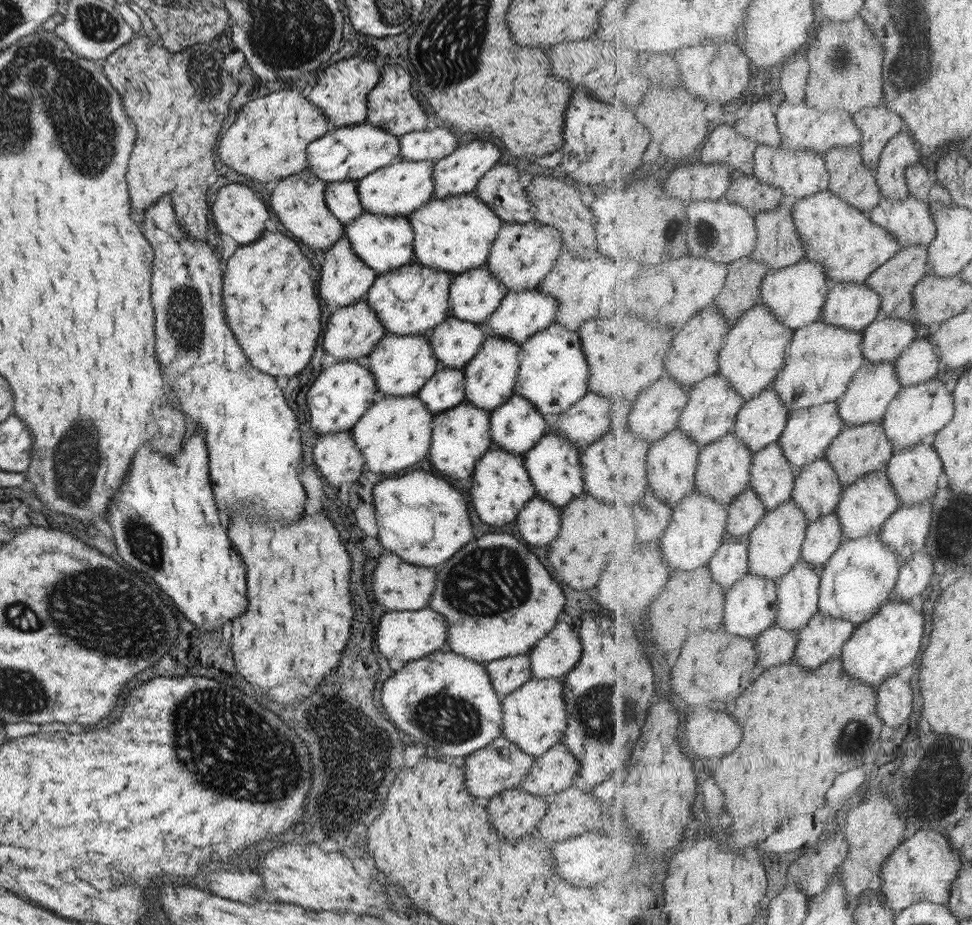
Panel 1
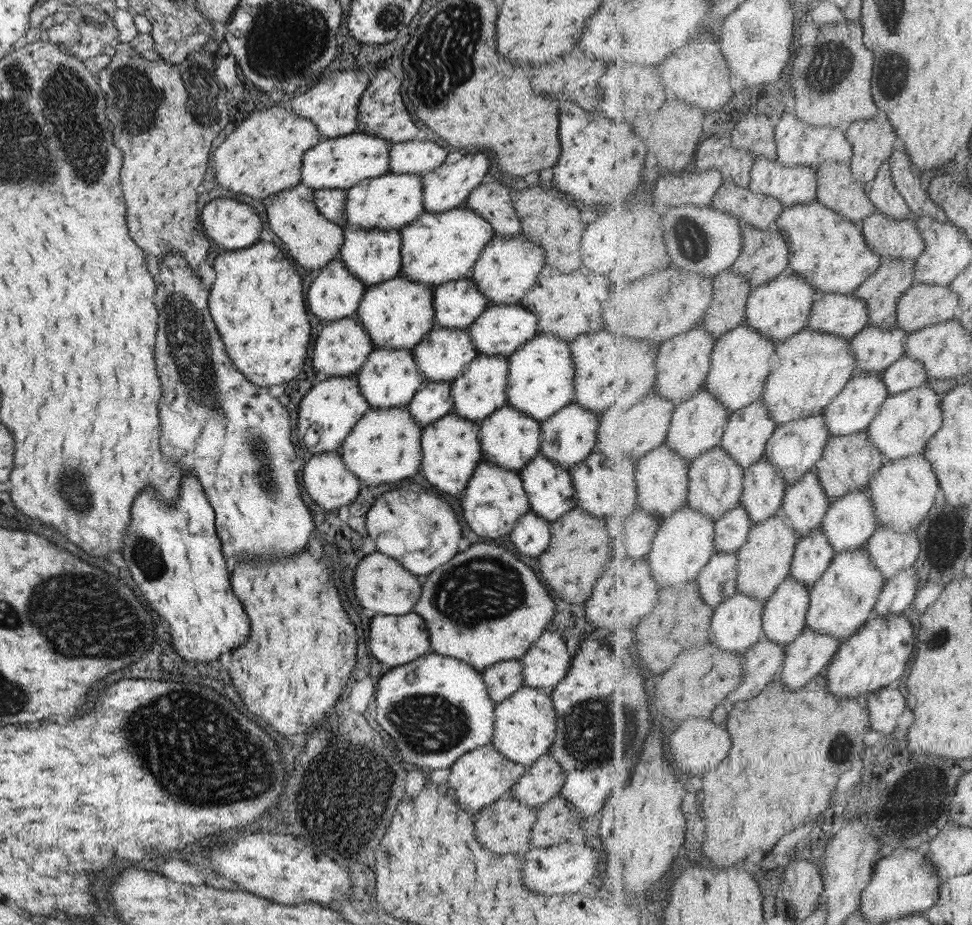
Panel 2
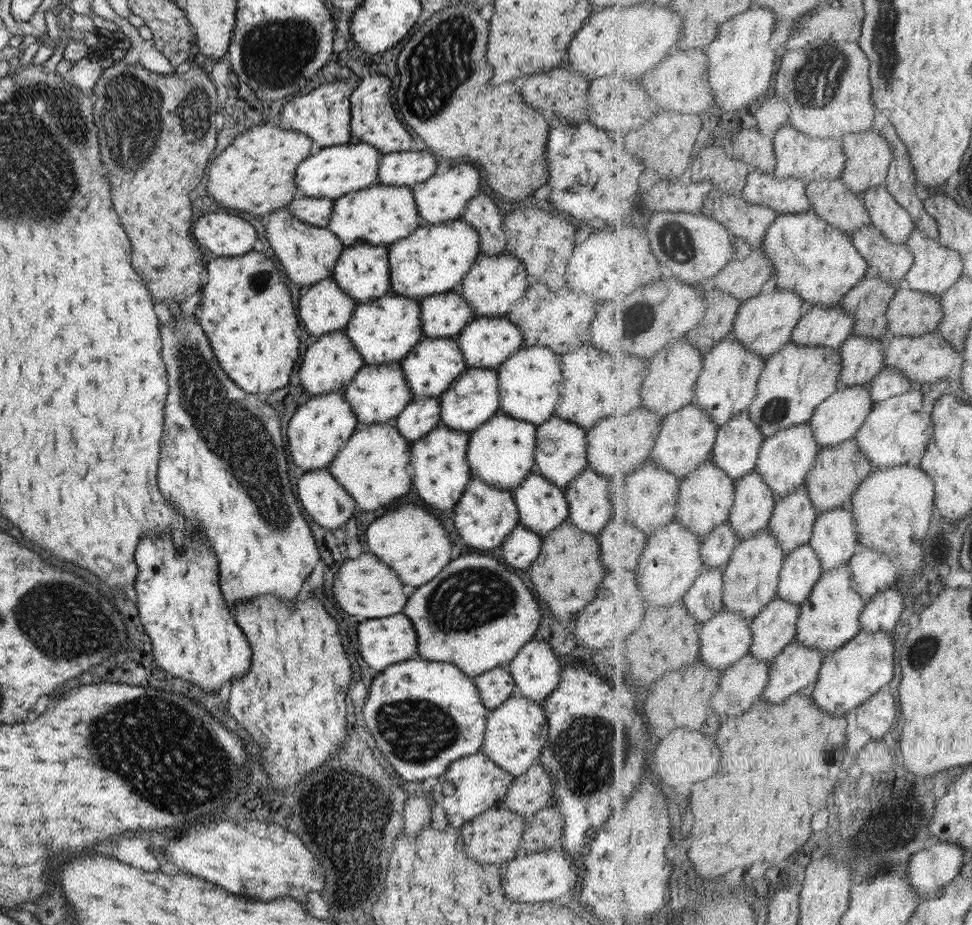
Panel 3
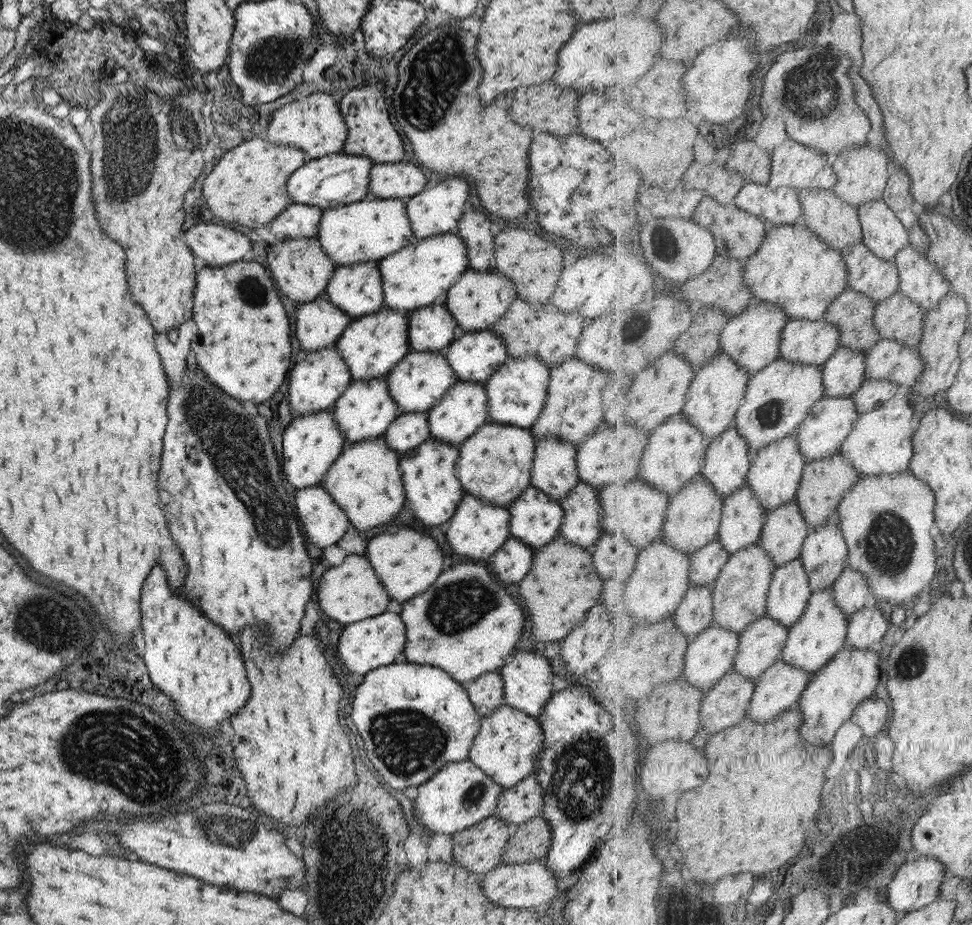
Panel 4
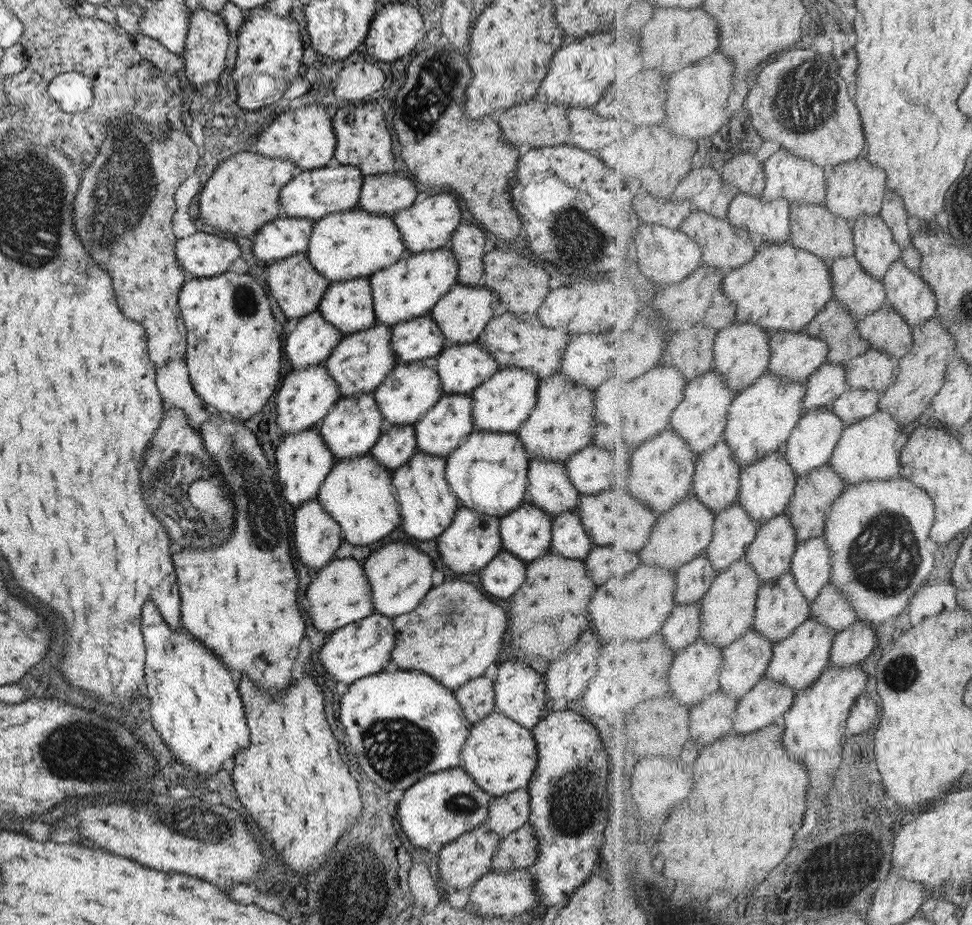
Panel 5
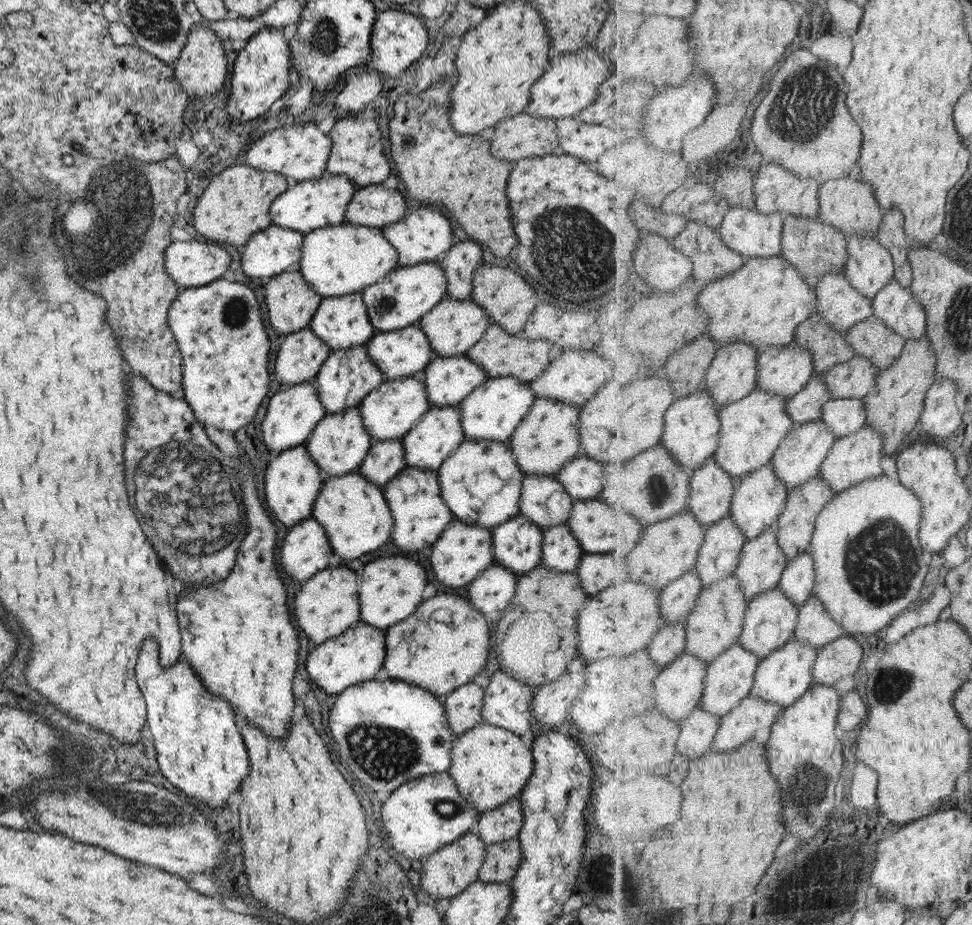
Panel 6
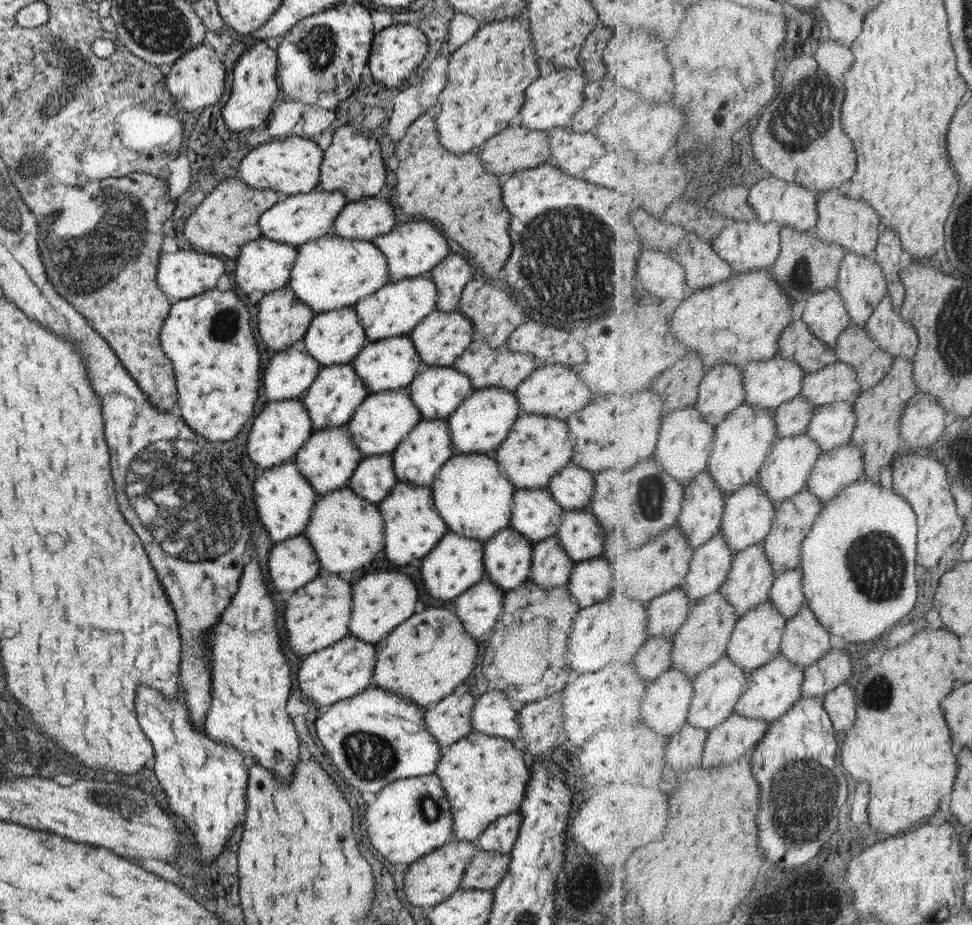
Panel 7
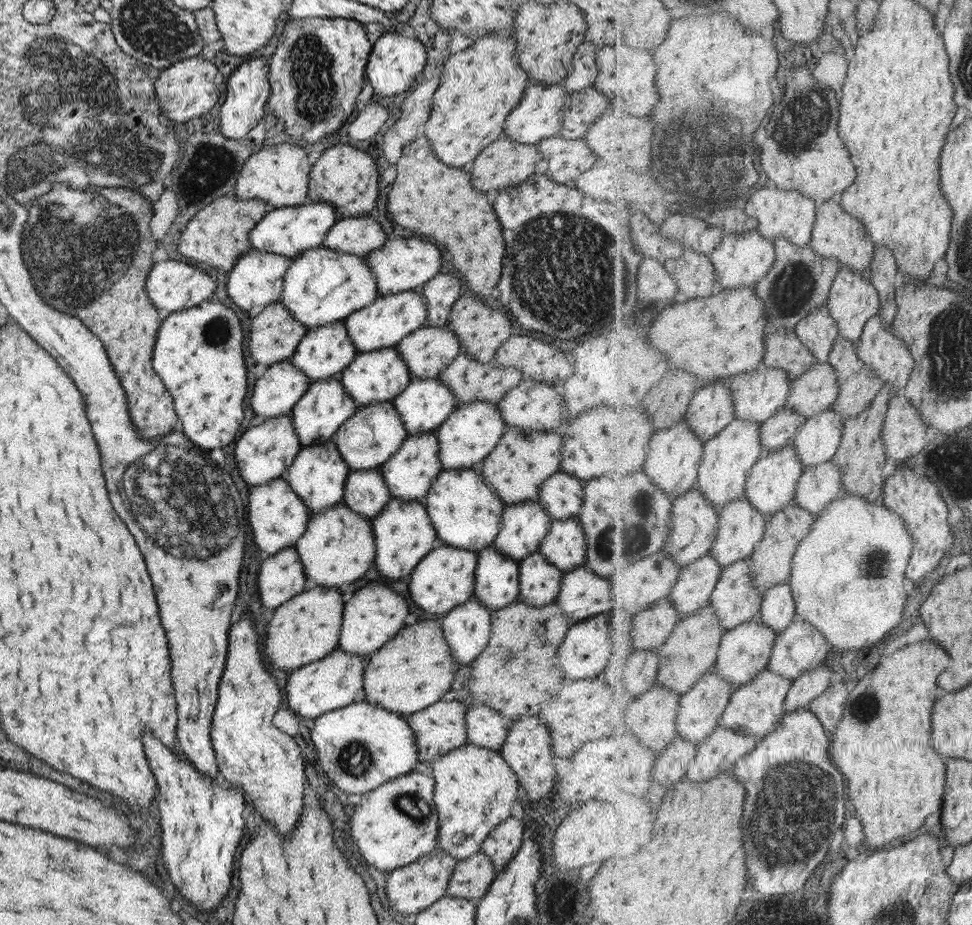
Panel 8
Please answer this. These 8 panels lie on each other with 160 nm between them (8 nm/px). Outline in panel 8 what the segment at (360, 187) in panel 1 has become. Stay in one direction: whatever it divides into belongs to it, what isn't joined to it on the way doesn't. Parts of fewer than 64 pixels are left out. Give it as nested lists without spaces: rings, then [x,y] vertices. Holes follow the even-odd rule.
[[[313,248],[305,250],[292,259],[283,276],[282,294],[279,302],[298,320],[305,328],[317,328],[335,321],[345,321],[349,313],[358,308],[371,304],[378,296],[375,284],[375,276],[369,272],[365,257],[329,250],[329,248]]]

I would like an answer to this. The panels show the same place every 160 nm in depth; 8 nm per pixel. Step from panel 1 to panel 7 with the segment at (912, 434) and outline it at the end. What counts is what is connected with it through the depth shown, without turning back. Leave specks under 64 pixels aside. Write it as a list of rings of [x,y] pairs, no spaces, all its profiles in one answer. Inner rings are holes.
[[[851,442],[842,444],[840,447],[831,449],[825,452],[825,454],[820,455],[810,476],[807,489],[811,493],[815,493],[822,500],[822,504],[825,505],[830,500],[835,499],[850,484],[862,480],[865,476],[865,467],[862,448]]]

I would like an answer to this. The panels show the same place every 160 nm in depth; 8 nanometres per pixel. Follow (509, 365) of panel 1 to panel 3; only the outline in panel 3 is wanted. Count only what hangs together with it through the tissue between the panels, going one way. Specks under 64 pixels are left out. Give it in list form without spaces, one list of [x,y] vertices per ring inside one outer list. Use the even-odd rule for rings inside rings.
[[[466,368],[442,392],[440,400],[440,422],[444,427],[461,432],[471,432],[499,411],[498,376],[496,369]]]

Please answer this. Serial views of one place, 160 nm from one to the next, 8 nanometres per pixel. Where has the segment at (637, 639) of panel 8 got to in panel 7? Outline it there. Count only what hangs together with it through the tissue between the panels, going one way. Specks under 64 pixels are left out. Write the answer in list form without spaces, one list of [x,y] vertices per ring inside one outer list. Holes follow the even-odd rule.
[[[677,588],[666,592],[664,595],[658,596],[647,604],[648,613],[648,632],[653,637],[673,636],[689,616],[691,608],[693,607],[688,592],[685,588]]]

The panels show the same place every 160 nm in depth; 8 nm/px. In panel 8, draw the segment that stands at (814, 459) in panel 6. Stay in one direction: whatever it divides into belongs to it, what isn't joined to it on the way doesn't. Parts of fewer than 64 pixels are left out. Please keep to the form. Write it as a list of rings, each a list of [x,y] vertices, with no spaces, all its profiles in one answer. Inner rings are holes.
[[[792,443],[783,448],[767,452],[761,457],[751,474],[748,476],[747,489],[745,492],[752,503],[766,516],[783,510],[787,505],[794,502],[797,496],[797,485],[804,474],[805,466],[798,455],[795,445]]]

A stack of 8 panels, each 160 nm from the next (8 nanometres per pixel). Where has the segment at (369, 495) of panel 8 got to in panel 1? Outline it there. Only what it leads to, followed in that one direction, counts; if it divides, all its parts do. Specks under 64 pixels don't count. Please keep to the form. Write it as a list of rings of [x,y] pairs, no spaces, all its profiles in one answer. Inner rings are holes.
[[[437,368],[424,382],[415,396],[432,412],[433,416],[449,410],[464,400],[463,369]]]

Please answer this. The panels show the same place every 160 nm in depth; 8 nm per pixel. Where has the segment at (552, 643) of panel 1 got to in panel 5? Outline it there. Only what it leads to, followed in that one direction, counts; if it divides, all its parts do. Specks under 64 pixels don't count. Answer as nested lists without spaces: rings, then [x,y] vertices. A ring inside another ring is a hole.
[[[507,660],[499,664],[497,676],[492,684],[493,713],[507,716],[509,720],[513,720],[531,731],[545,714],[547,698],[545,696],[544,675],[531,669],[525,663],[519,664],[517,660]]]

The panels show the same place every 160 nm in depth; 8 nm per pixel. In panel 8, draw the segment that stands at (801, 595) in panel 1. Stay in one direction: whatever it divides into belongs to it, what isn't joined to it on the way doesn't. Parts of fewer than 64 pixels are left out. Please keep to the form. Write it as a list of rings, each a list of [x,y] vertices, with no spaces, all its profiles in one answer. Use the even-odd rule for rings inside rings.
[[[715,670],[705,673],[699,683],[679,700],[677,718],[678,734],[688,741],[700,744],[720,726],[719,722],[725,713],[735,689]]]

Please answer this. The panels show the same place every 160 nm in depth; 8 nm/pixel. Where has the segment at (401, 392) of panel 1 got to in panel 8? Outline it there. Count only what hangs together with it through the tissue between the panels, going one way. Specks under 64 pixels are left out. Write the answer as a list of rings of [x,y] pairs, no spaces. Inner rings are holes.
[[[333,440],[300,447],[283,478],[297,498],[305,503],[309,515],[321,512],[337,503],[342,503],[349,468],[337,450]]]

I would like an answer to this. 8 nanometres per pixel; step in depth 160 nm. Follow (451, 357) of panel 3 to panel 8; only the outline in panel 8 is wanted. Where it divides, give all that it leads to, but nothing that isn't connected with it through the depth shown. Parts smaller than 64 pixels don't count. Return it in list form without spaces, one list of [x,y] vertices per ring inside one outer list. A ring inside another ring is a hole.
[[[385,401],[369,406],[358,407],[333,435],[339,454],[349,471],[362,471],[379,468],[393,455],[408,435],[392,402]]]

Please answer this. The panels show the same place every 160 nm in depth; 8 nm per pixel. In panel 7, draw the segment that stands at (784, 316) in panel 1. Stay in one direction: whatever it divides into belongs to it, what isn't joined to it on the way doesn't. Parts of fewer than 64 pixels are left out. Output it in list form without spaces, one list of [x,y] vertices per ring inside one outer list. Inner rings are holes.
[[[719,363],[707,371],[705,380],[701,383],[701,396],[695,406],[702,412],[706,421],[717,426],[726,416],[746,402],[743,368],[733,363]]]

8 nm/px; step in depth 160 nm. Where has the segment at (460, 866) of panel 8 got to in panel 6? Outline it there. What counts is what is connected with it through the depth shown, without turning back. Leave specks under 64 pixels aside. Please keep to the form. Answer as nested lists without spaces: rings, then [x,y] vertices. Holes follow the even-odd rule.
[[[517,837],[487,845],[478,880],[484,883],[509,881],[520,862],[521,851]]]

